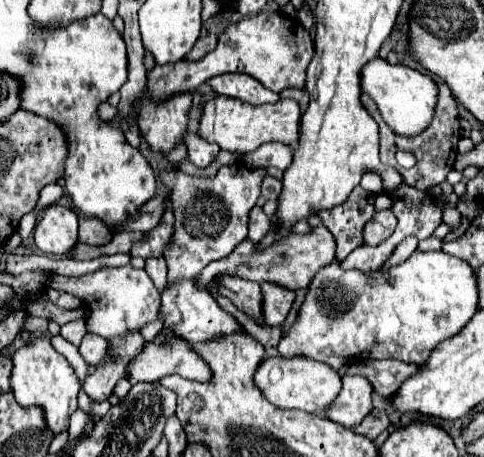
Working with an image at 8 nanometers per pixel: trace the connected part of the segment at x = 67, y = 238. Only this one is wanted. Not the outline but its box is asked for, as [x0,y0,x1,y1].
[33,204,77,254]

